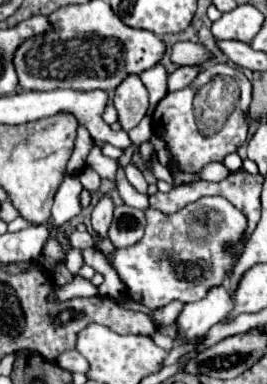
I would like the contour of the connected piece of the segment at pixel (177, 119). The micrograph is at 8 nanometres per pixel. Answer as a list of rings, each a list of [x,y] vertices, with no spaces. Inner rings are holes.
[[[211,66],[215,68],[213,72],[219,72],[219,74],[227,74],[231,78],[235,78],[239,82],[239,88],[241,88],[241,100],[239,100],[239,106],[231,112],[229,120],[225,122],[225,126],[221,128],[221,132],[213,134],[213,136],[203,136],[199,130],[197,130],[197,124],[195,124],[195,118],[193,118],[193,96],[195,96],[195,88],[193,86],[187,86],[183,90],[177,90],[177,92],[167,92],[165,98],[161,98],[161,102],[157,104],[155,112],[153,112],[153,132],[163,138],[163,142],[167,144],[167,150],[169,154],[173,156],[175,160],[175,166],[181,170],[181,172],[187,172],[187,174],[197,174],[201,172],[207,164],[211,162],[223,162],[223,158],[229,154],[229,152],[235,152],[245,140],[247,140],[247,132],[249,132],[249,104],[251,104],[251,82],[245,78],[243,72],[239,72],[237,68],[233,66]]]

